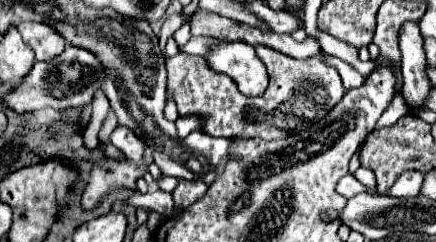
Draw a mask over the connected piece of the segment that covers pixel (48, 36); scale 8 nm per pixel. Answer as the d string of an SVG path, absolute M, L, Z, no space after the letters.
M23 22L17 26L17 30L21 32L23 42L35 50L37 60L51 60L59 56L59 52L63 52L67 44L63 36L59 36L59 32L55 32L55 28L51 28L49 24Z

